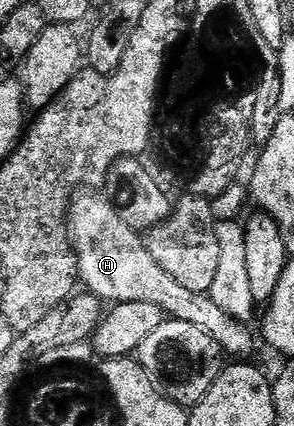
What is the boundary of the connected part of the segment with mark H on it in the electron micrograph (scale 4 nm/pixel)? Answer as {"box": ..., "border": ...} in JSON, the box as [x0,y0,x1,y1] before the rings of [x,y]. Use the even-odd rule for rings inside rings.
{"box":[68,196,254,358],"border":[[[82,196],[73,198],[68,224],[74,255],[78,259],[78,275],[89,292],[106,303],[156,303],[167,318],[192,323],[192,327],[208,331],[227,358],[253,358],[250,356],[254,353],[254,337],[250,334],[249,324],[235,320],[216,307],[209,293],[197,293],[188,291],[188,287],[180,287],[180,283],[176,283],[172,275],[168,275],[168,271],[152,259],[139,230],[128,227],[109,200],[106,202],[102,197]]]}

